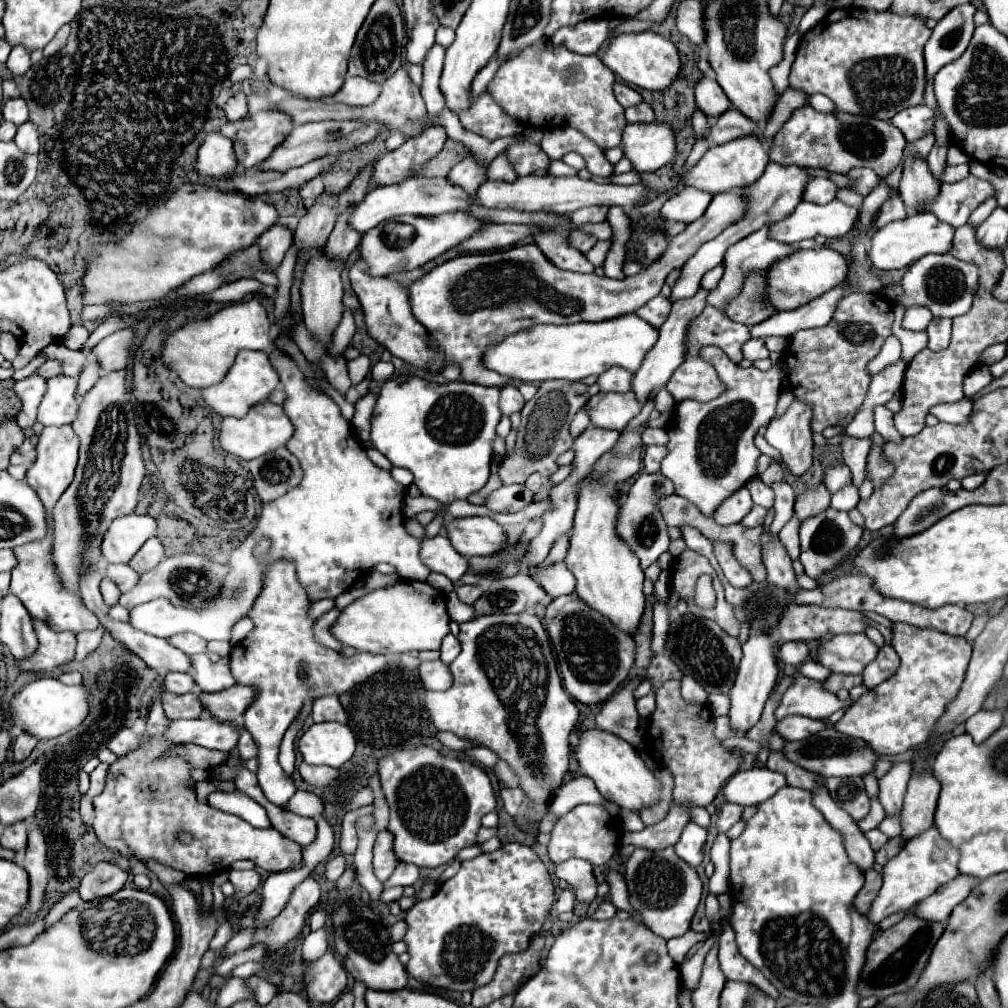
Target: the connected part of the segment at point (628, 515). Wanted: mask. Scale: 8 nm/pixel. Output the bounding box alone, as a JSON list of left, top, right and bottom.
[616,473,674,569]

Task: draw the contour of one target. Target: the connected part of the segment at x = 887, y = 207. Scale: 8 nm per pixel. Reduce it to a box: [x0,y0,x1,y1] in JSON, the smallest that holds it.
[876,195,908,227]

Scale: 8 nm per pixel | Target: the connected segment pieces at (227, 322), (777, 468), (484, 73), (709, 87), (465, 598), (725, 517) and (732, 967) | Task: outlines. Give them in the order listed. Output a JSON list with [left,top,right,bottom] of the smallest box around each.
[[162,297,272,387],[760,463,786,487],[472,57,502,97],[696,77,732,119],[456,585,482,605],[714,487,752,525],[718,923,778,999]]

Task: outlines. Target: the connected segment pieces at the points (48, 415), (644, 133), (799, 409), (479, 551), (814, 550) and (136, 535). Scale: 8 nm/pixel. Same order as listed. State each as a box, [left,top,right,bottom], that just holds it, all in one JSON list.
[[38,375,78,425],[622,123,676,173],[766,399,812,475],[444,517,506,555],[800,509,862,579],[102,515,156,563]]

